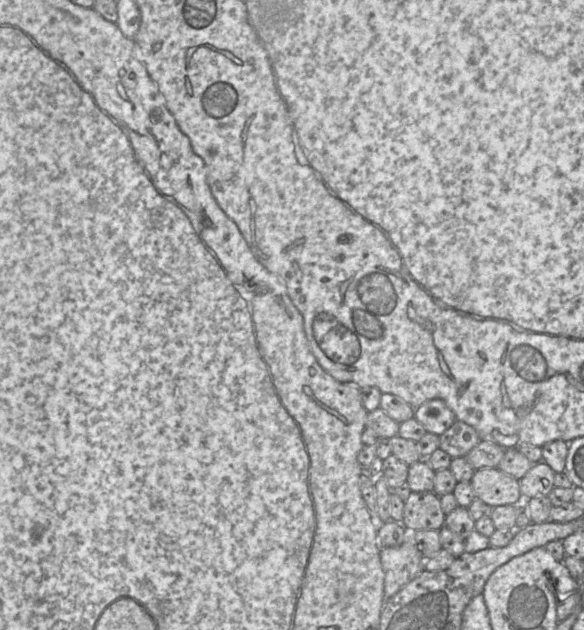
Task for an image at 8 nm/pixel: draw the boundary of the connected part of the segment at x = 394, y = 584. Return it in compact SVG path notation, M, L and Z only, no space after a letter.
M413 539L399 546L381 548L380 560L384 571L384 601L424 571L425 560Z

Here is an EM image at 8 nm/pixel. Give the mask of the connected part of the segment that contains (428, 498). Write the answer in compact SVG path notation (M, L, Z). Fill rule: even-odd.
M412 491L404 504L402 525L410 531L440 530L445 525L447 516L442 510L440 497L433 491Z

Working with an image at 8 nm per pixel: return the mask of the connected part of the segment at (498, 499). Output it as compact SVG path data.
M499 468L475 470L470 483L475 498L492 507L518 505L523 501L519 480Z

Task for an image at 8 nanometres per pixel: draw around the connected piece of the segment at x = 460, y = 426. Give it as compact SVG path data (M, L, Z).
M458 421L439 436L439 448L451 458L464 457L480 442L476 430L465 422Z

